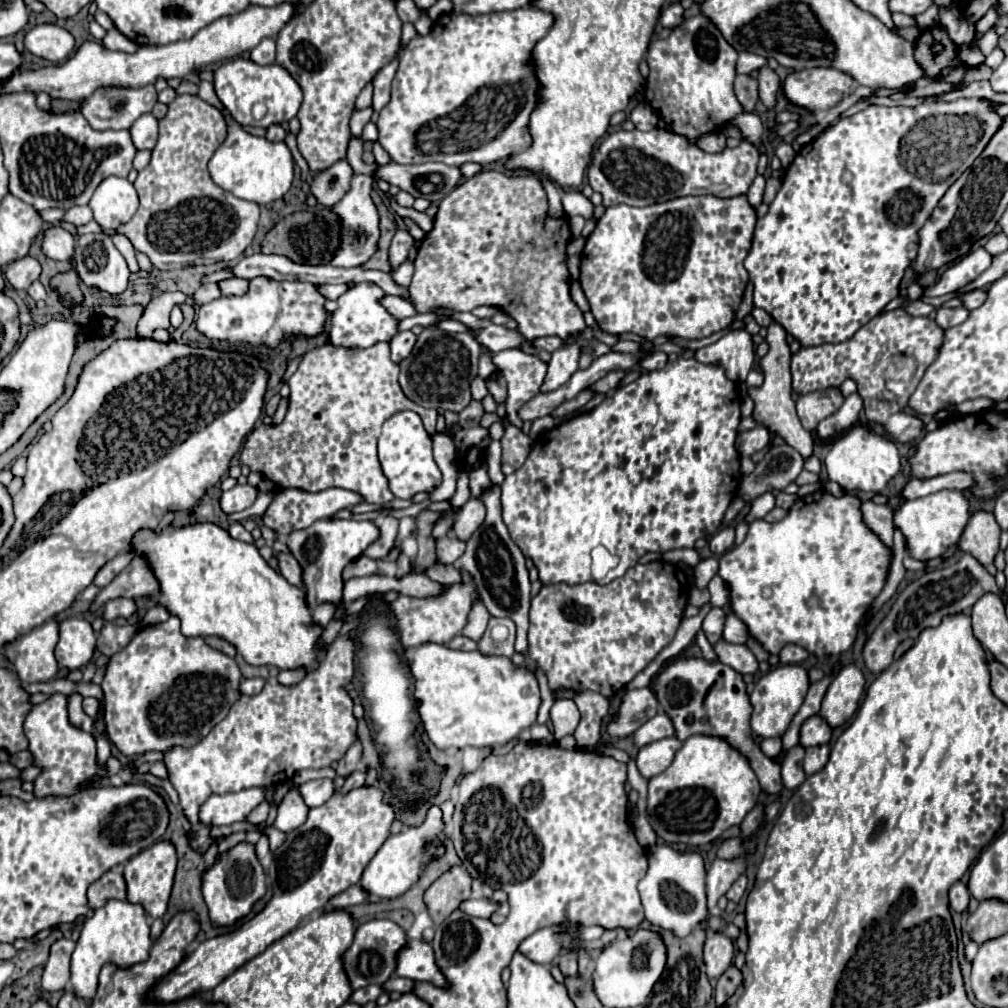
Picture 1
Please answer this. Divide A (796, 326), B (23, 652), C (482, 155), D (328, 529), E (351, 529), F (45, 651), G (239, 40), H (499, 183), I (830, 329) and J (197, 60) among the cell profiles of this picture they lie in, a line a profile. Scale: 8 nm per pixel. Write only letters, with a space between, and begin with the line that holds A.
A I
B F
C
D E
G J
H

